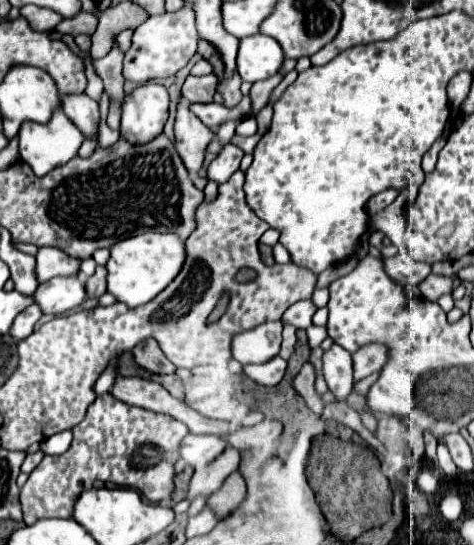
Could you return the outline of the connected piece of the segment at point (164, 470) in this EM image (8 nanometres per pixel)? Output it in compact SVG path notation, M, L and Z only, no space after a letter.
M106 393L88 407L86 419L78 423L78 427L74 427L72 431L74 431L74 439L72 439L70 449L62 455L46 455L40 461L40 465L30 473L26 485L20 491L20 503L22 503L26 525L34 525L36 521L46 519L46 517L70 519L74 511L72 507L78 501L78 495L92 489L94 481L110 481L118 487L136 489L152 503L170 499L172 489L174 489L174 463L180 457L178 447L188 433L188 427L184 423L170 419L170 415L118 403L116 399L110 397L110 393Z

